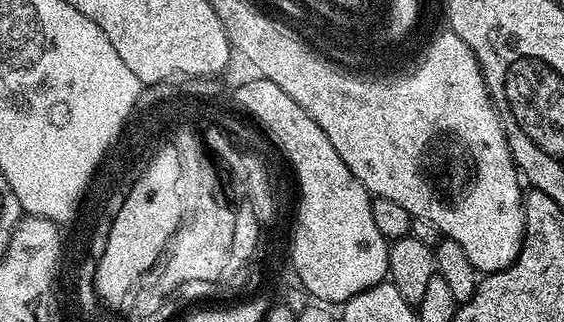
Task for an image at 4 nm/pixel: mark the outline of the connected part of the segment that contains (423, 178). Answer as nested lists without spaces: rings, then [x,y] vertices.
[[[444,28],[440,35],[433,37],[426,48],[426,56],[422,56],[419,67],[410,75],[392,79],[380,79],[377,76],[365,76],[358,73],[358,84],[354,88],[358,96],[360,110],[368,112],[368,130],[370,130],[370,140],[368,140],[368,150],[364,148],[364,154],[358,154],[358,160],[352,160],[350,172],[367,189],[369,194],[394,200],[394,204],[402,204],[406,212],[412,214],[413,219],[429,222],[436,230],[441,230],[444,238],[454,240],[466,251],[466,256],[470,256],[470,264],[481,275],[493,274],[499,270],[504,270],[518,256],[520,245],[524,242],[524,194],[520,190],[521,175],[518,173],[516,162],[512,159],[512,149],[508,146],[508,137],[504,131],[504,121],[500,119],[500,114],[496,111],[496,106],[492,103],[492,98],[488,95],[488,85],[484,83],[484,77],[480,71],[480,65],[476,59],[476,54],[470,52],[467,44],[451,28]]]

